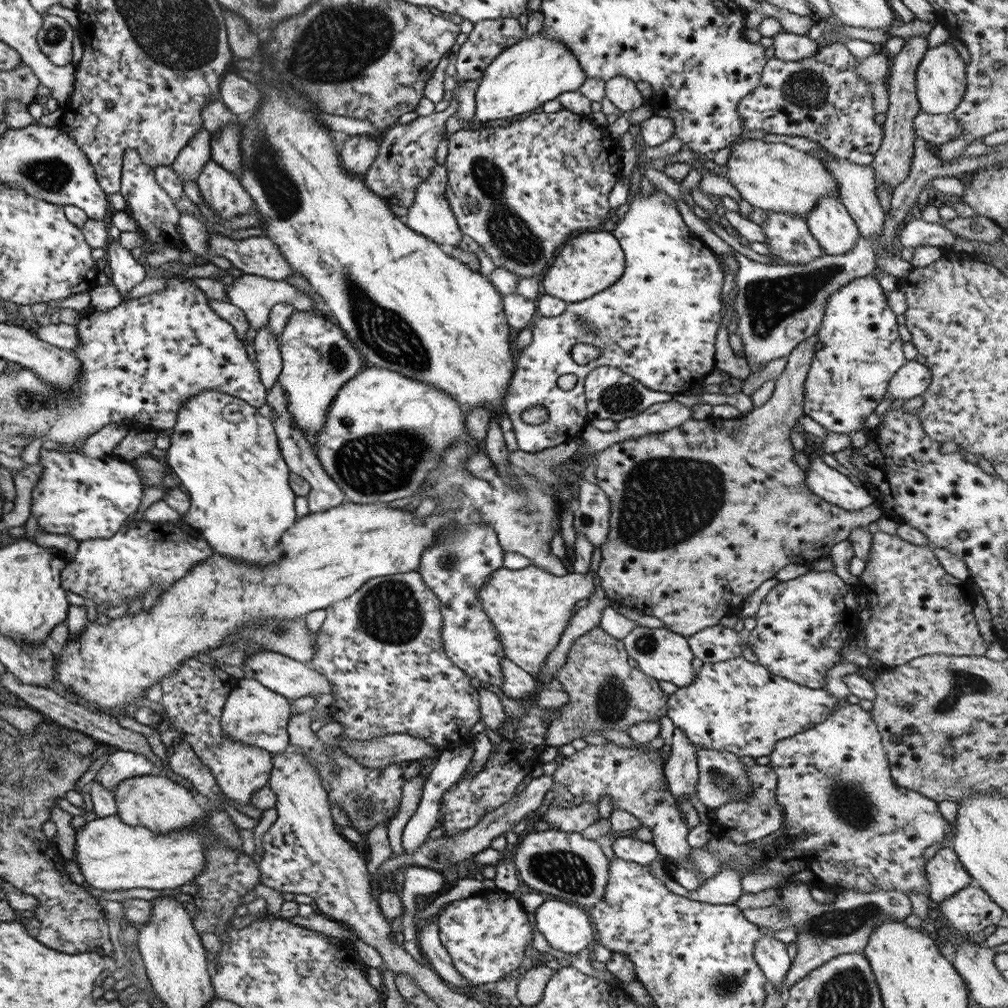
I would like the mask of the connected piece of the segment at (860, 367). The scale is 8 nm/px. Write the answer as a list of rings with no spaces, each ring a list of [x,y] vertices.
[[[876,275],[849,281],[829,293],[815,332],[822,347],[813,353],[802,392],[803,414],[826,430],[847,434],[862,429],[863,420],[885,397],[891,377],[906,363],[901,352],[902,342],[897,334],[896,315],[887,306],[886,295],[879,287]]]

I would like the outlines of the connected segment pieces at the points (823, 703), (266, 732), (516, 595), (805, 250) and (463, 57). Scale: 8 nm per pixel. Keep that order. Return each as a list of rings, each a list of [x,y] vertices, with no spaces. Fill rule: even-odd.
[[[742,657],[715,663],[703,663],[694,679],[668,696],[665,716],[674,729],[685,733],[689,742],[699,749],[725,751],[749,762],[758,756],[768,756],[777,740],[795,736],[825,720],[839,702],[821,689],[812,689],[792,680],[775,676],[759,664],[751,664]]]
[[[252,678],[239,679],[226,696],[219,726],[221,736],[231,741],[262,748],[273,754],[289,746],[286,727],[290,718],[290,703],[280,694],[265,688]]]
[[[530,564],[519,570],[503,567],[494,570],[479,588],[477,601],[497,631],[503,657],[533,676],[540,674],[546,655],[553,654],[559,644],[559,637],[573,616],[573,606],[579,600],[589,599],[593,590],[590,570],[583,574],[569,571],[565,576],[555,576]]]
[[[765,211],[766,219],[760,224],[760,228],[767,239],[769,256],[781,264],[807,264],[812,260],[823,257],[824,254],[817,244],[817,240],[809,232],[805,217],[784,212]]]
[[[497,18],[495,20],[480,20],[473,23],[471,32],[460,43],[458,51],[454,54],[455,60],[455,87],[465,81],[474,81],[481,78],[484,68],[505,48],[515,44],[523,37],[523,29],[516,18]]]

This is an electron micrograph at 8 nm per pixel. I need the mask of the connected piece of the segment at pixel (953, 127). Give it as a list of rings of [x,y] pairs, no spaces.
[[[917,112],[913,118],[913,133],[928,145],[943,145],[963,138],[963,129],[953,114],[925,114]]]

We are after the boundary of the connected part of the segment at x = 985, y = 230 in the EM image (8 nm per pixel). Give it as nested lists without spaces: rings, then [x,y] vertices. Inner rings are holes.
[[[955,217],[948,221],[940,218],[938,223],[948,228],[953,234],[981,243],[993,243],[1000,240],[1003,233],[991,219],[985,217]]]

